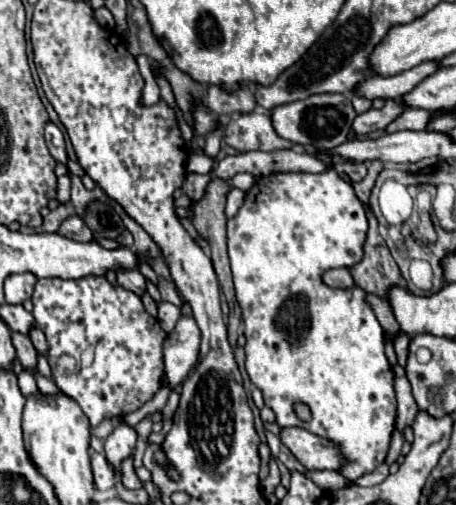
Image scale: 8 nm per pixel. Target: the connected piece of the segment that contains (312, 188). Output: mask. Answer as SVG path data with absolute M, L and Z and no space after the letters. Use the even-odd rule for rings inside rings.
M334 168L320 172L320 174L308 174L308 172L284 172L284 174L272 174L272 176L262 176L256 180L256 184L246 192L246 200L242 204L242 208L238 210L238 214L234 218L228 220L228 256L230 256L230 264L232 264L232 274L234 274L234 286L236 286L236 298L240 302L242 308L242 318L246 324L244 336L246 336L246 372L250 376L250 382L254 386L260 388L264 402L268 408L272 408L272 412L276 414L276 424L280 428L286 426L300 426L320 438L330 440L334 446L340 448L342 456L344 456L344 466L338 470L346 480L356 480L364 474L370 474L376 466L380 466L388 454L388 446L390 446L390 438L392 438L392 430L394 430L394 420L396 420L396 392L394 392L394 374L392 374L392 366L384 354L384 328L380 326L380 322L376 320L372 308L366 304L364 300L364 290L354 286L354 288L328 288L326 284L322 284L320 276L322 272L330 270L330 268L350 268L354 266L360 258L362 258L362 240L366 240L366 212L362 202L358 200L358 196L354 194L354 188L344 182ZM294 402L304 402L310 406L312 410L312 420L304 422L294 414L292 404Z

